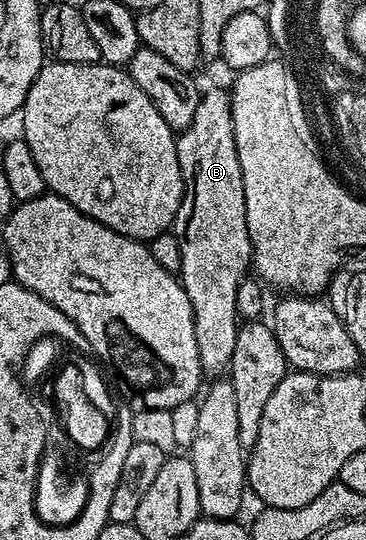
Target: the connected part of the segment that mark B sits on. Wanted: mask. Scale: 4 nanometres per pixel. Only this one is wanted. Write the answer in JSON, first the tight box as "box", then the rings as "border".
{"box":[172,90,253,377],"border":[[[206,90],[204,94],[202,94],[201,100],[199,101],[199,109],[195,109],[195,119],[191,121],[191,125],[187,125],[185,131],[177,135],[177,156],[179,157],[179,169],[183,173],[183,181],[185,182],[185,196],[181,199],[177,219],[172,226],[172,230],[179,233],[179,238],[181,240],[181,269],[179,278],[183,289],[187,293],[187,301],[191,301],[191,313],[195,319],[195,341],[199,345],[201,374],[205,377],[221,377],[228,372],[229,362],[235,353],[235,337],[237,336],[237,328],[239,326],[239,316],[235,309],[235,293],[239,289],[239,285],[247,278],[247,272],[250,270],[253,261],[253,246],[251,245],[251,237],[247,233],[247,213],[245,212],[245,198],[243,197],[243,181],[245,180],[245,175],[241,172],[239,153],[235,149],[231,95],[228,90]]]}

